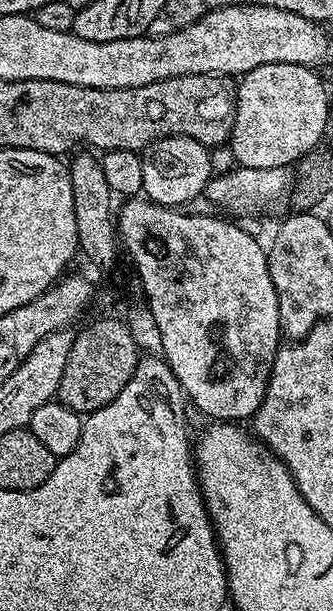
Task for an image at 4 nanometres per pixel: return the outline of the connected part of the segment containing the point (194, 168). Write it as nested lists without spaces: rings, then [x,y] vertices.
[[[171,135],[165,139],[156,140],[145,147],[140,155],[143,194],[153,203],[177,209],[188,205],[184,203],[190,202],[191,199],[200,199],[204,194],[204,187],[214,176],[212,159],[208,155],[211,155],[209,148],[181,135]]]

